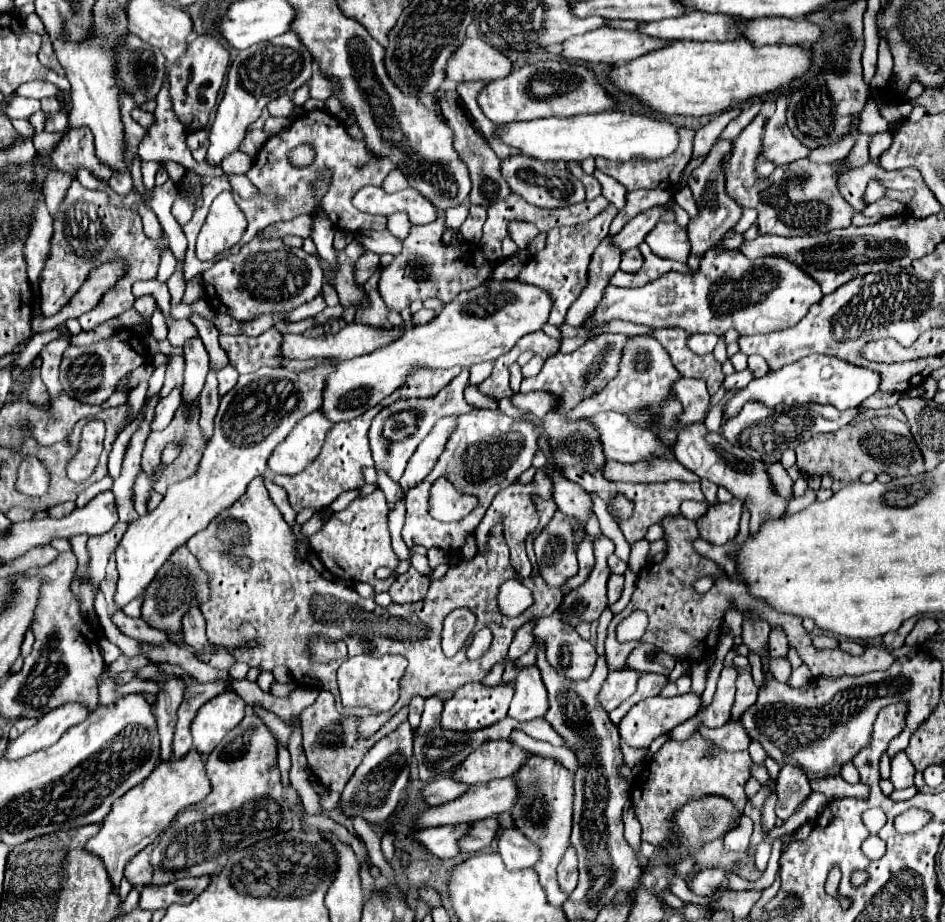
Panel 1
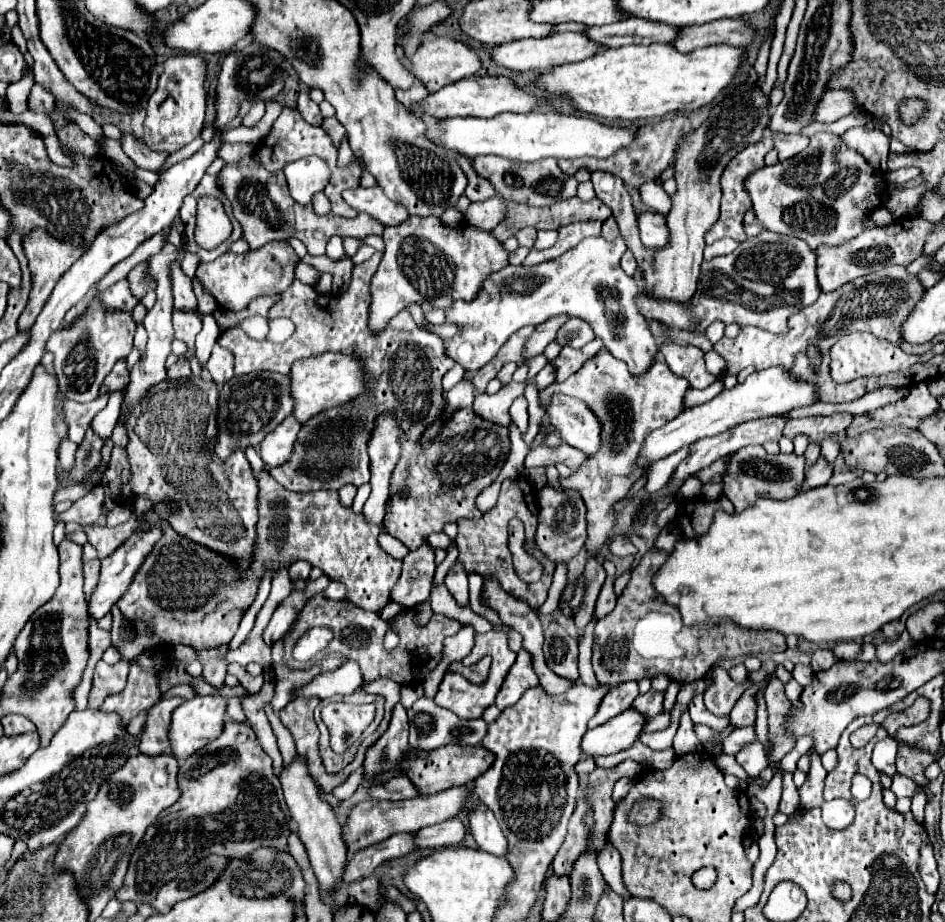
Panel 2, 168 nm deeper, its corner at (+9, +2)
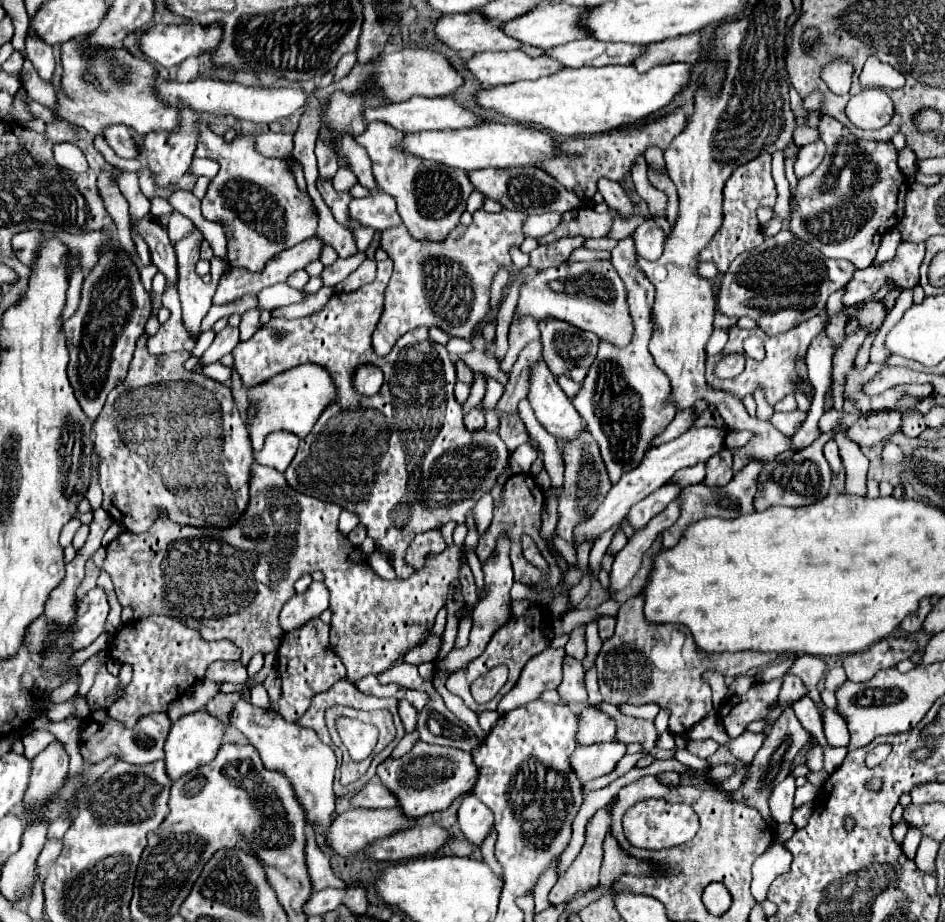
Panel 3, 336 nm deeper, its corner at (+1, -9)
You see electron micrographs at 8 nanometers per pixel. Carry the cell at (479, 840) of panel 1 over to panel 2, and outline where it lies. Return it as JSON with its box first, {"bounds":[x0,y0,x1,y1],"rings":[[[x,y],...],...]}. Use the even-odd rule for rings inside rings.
{"bounds":[413,817,465,851],"rings":[[[457,817],[431,825],[431,827],[425,827],[413,835],[413,839],[417,841],[417,849],[421,849],[421,851],[423,849],[441,849],[441,847],[449,847],[449,845],[455,847],[463,841],[463,837],[465,837],[465,827]]]}

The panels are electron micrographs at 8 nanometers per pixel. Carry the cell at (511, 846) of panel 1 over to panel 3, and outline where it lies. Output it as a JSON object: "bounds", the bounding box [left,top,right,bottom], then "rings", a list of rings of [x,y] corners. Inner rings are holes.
{"bounds":[457,794,495,846],"rings":[[[467,794],[467,798],[463,798],[457,816],[459,816],[459,826],[463,834],[475,846],[481,846],[495,826],[493,812],[489,812],[489,808],[481,804],[481,800],[473,798],[473,794]]]}

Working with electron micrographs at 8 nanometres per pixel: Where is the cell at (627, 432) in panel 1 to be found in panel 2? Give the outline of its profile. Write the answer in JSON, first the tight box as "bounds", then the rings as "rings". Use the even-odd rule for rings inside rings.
{"bounds":[545,393,601,455],"rings":[[[555,393],[551,395],[545,411],[547,411],[549,423],[557,429],[557,433],[567,445],[587,455],[599,449],[601,425],[585,403],[573,397],[567,397],[563,393]]]}

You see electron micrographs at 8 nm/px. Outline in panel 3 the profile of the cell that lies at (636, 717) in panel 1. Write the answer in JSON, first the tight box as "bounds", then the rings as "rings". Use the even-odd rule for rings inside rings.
{"bounds":[571,740,627,784],"rings":[[[619,740],[579,746],[571,756],[571,766],[577,772],[577,778],[585,784],[593,778],[613,772],[617,762],[625,756],[625,752],[627,752],[627,748]]]}

